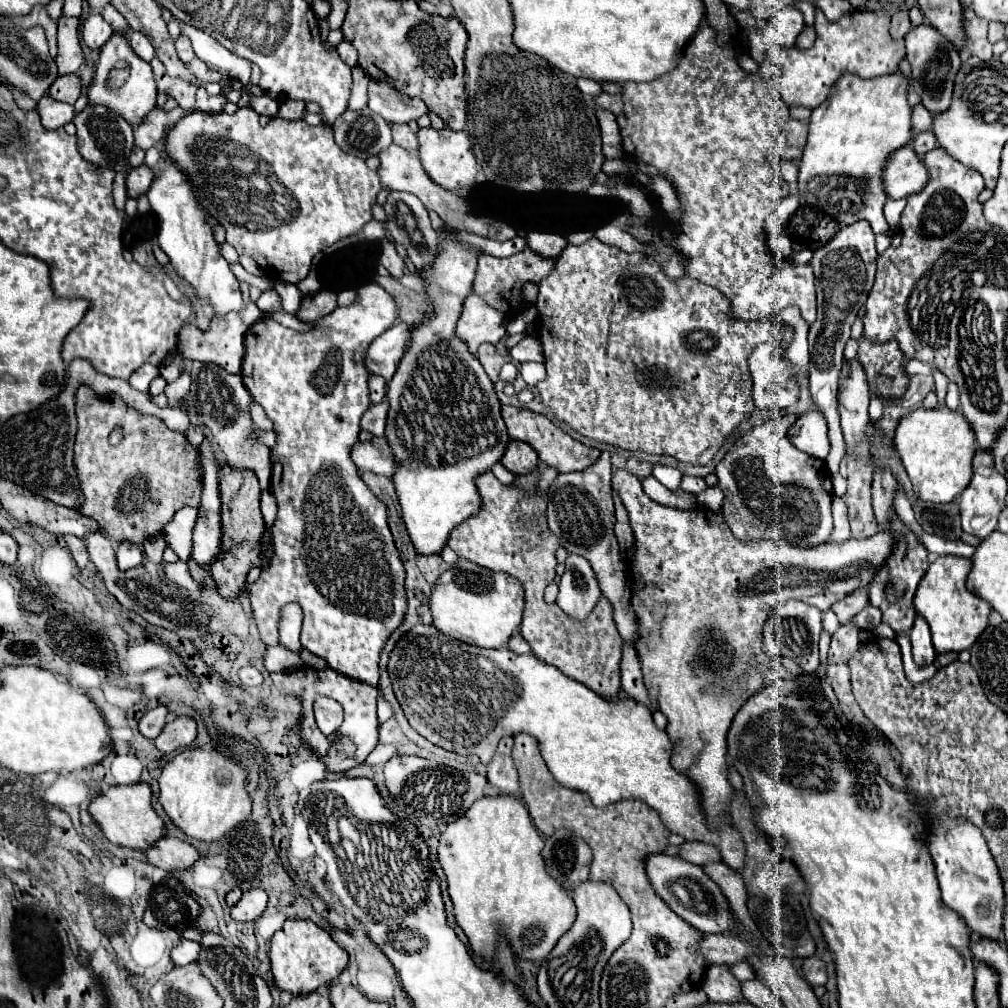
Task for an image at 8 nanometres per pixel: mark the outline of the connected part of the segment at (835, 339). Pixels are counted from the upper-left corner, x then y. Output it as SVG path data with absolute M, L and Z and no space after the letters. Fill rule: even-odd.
M857 221L853 225L843 227L825 247L819 247L813 253L811 267L815 275L815 285L817 285L817 319L813 325L809 325L809 379L811 379L811 397L819 411L825 415L827 425L829 425L829 439L831 450L825 459L827 470L833 474L838 472L839 464L844 457L845 442L841 427L839 427L839 413L837 413L837 389L839 389L839 371L843 365L843 349L847 339L851 337L851 325L859 313L859 307L867 301L869 289L875 279L875 235L871 231L871 225L867 221Z

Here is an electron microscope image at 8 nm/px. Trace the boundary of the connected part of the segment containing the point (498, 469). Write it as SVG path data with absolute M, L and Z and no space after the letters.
M497 463L491 471L493 471L493 475L495 475L503 485L515 485L515 481L517 481L517 477L515 477L511 471L507 471L501 463Z

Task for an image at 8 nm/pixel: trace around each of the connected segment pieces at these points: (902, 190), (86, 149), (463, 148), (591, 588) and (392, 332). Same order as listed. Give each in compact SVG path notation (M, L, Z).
M911 145L895 151L883 169L885 191L891 199L905 199L925 187L927 169Z
M87 105L81 113L73 117L73 123L77 127L77 147L79 153L99 167L111 167L115 171L129 165L129 153L133 149L133 133L131 125L111 109L105 109L103 105Z
M449 127L437 129L419 129L419 159L429 173L429 177L445 187L445 189L463 189L475 183L477 175L477 161L471 151L471 143L465 131L453 131Z
M567 555L565 573L559 581L559 595L555 601L559 609L571 619L583 621L601 597L597 577L589 561L579 555Z
M397 321L391 329L387 329L383 335L379 335L367 349L367 369L375 375L385 377L387 381L393 377L393 373L399 367L399 361L411 341L413 327L407 323Z

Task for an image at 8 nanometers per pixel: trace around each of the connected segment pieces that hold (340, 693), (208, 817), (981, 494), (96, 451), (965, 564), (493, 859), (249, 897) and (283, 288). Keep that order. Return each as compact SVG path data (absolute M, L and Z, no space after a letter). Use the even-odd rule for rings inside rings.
M305 667L305 669L297 669L297 671L289 671L289 673L275 673L271 675L277 689L285 695L295 695L303 701L303 709L309 709L309 711L303 711L305 713L305 721L307 717L313 717L313 703L315 703L315 697L317 695L325 695L325 697L333 697L337 699L343 709L345 709L345 719L343 719L343 725L339 727L337 731L337 737L351 737L357 745L357 751L355 755L351 757L345 757L341 755L335 745L327 751L325 755L325 763L327 763L327 769L329 771L347 771L351 767L357 767L361 765L367 755L377 747L377 739L379 739L379 721L377 721L377 711L375 711L375 699L377 699L377 687L373 685L365 685L361 681L353 681L351 677L345 677L333 669L327 669L327 671L315 671L311 667Z
M183 749L163 767L159 787L159 801L173 825L199 841L217 841L251 813L251 797L245 789L247 771L235 757L219 749Z
M977 451L973 457L973 479L967 485L967 489L961 493L961 499L959 499L963 531L973 533L981 539L987 537L989 533L993 533L997 529L999 513L1005 509L1005 495L1007 495L1007 479L995 471L991 453Z
M79 385L77 389L77 397L75 397L75 413L77 413L77 421L79 421L79 429L77 429L77 439L75 439L75 465L77 465L77 477L79 477L79 483L81 483L81 493L85 495L85 503L83 507L79 509L83 515L87 517L93 517L99 525L101 525L101 533L103 535L109 535L109 537L115 537L117 541L131 541L135 545L143 545L143 541L147 537L153 537L153 535L159 535L165 527L165 523L173 517L173 513L185 505L191 505L191 507L199 507L199 501L201 501L201 459L199 459L199 447L197 445L191 445L187 441L187 437L181 433L181 431L171 431L159 417L155 415L143 415L139 413L137 409L129 409L125 401L121 401L121 397L113 395L105 395L101 397L99 393L93 393L93 389L87 389L87 385ZM113 429L121 429L123 431L123 439L117 447L113 447L109 443L109 435Z
M955 555L937 557L929 565L915 593L915 609L929 623L933 635L933 647L937 653L969 649L987 627L991 605L967 589L965 583L969 577L969 569L971 559Z
M497 795L481 797L471 805L471 809L451 823L441 833L439 861L449 881L449 895L455 905L455 917L475 953L493 959L497 933L503 933L515 955L523 959L543 961L555 947L557 937L569 929L575 921L573 899L567 889L561 889L559 881L553 881L547 873L545 861L541 861L543 835L533 825L533 819L519 797Z
M249 889L243 893L241 901L231 907L231 917L235 921L255 921L267 907L267 893L261 889Z
M277 283L275 285L275 291L281 293L283 309L287 313L293 313L295 315L297 309L299 309L299 305L301 305L301 293L299 293L299 289L295 285L291 285L291 283Z

